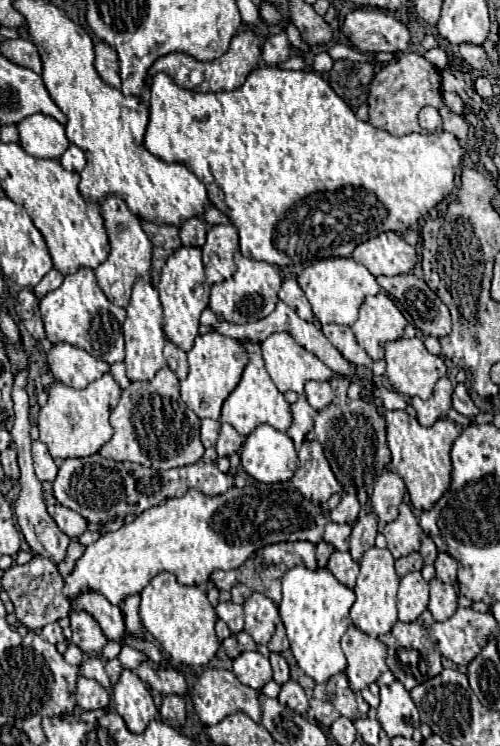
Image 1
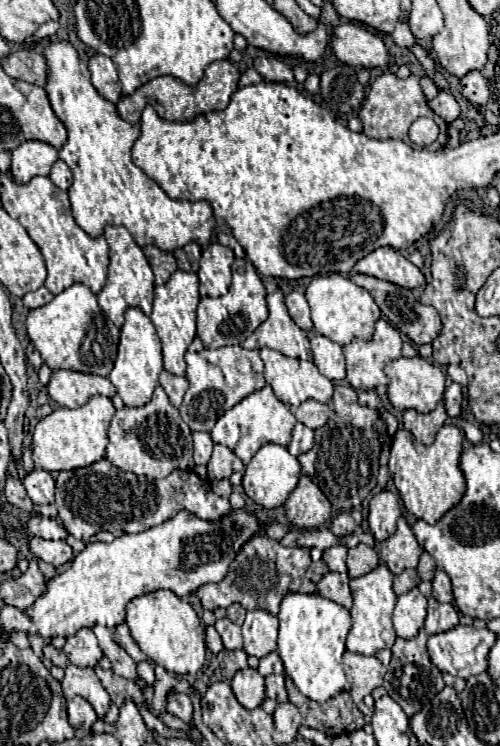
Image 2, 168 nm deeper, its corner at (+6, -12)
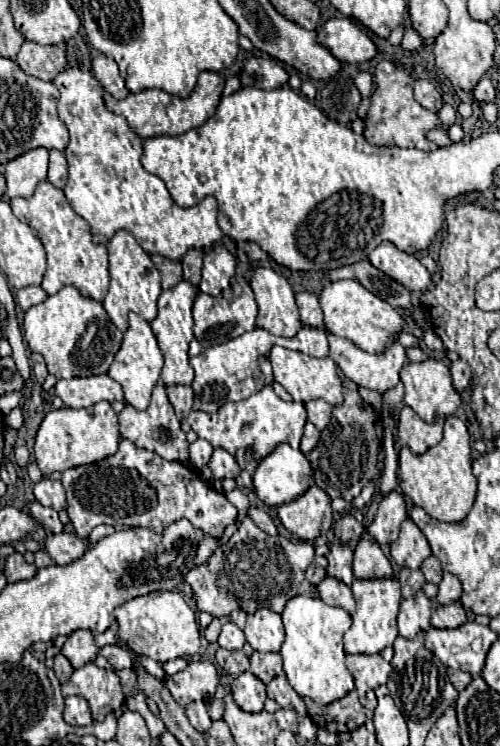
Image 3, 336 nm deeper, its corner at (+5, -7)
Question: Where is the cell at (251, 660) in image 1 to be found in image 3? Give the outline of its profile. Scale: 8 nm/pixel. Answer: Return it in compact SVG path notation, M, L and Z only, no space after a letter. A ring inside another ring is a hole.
M251 671L241 673L239 677L233 679L231 683L231 693L235 703L249 713L257 713L263 709L263 703L267 699L265 693L265 683L261 679L257 679Z

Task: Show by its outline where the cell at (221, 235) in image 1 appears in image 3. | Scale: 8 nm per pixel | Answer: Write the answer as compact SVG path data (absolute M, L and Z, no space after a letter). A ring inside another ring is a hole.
M215 247L203 257L203 279L199 283L199 289L207 295L219 295L225 287L229 287L231 277L235 275L237 259L225 249Z

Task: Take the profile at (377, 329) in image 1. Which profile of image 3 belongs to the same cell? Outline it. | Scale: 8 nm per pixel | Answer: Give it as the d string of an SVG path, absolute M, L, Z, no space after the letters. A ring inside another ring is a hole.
M329 335L329 347L331 347L331 359L341 367L345 377L355 381L359 387L375 389L379 393L383 393L399 383L399 371L407 363L405 347L397 339L393 339L393 343L381 355L371 355L371 353L359 349L355 343L351 343L343 337L335 337L335 335Z

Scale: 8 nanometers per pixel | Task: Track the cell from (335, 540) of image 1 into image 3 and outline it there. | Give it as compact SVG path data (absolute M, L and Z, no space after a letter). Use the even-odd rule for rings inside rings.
M335 541L335 543L329 547L327 561L329 561L327 575L333 575L333 577L341 579L341 581L347 583L347 585L353 583L353 573L351 573L353 549L351 549L347 543L339 543L339 541Z

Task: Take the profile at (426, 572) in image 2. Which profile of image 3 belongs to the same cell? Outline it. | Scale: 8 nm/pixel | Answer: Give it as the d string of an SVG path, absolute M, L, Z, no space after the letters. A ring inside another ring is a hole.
M429 555L429 557L423 561L421 571L423 571L425 579L427 579L429 583L435 583L435 585L437 585L437 583L441 581L441 577L443 577L441 563L439 563L439 559L437 559L437 557L433 557L433 555Z

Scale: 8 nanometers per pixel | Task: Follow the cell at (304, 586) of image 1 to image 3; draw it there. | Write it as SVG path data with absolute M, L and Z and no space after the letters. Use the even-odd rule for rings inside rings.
M305 595L289 599L281 615L285 625L285 643L281 647L283 671L291 687L301 697L311 697L319 705L341 699L351 689L355 689L353 677L345 667L343 651L343 633L351 627L351 615L341 607L323 603L319 597Z

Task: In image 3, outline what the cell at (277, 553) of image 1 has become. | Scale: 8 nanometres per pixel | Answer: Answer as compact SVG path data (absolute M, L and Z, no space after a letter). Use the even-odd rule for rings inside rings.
M245 517L239 525L239 529L233 533L233 537L209 559L205 567L195 567L185 575L185 581L193 587L195 599L197 599L197 609L207 611L213 617L223 617L229 615L233 609L243 609L245 613L253 613L261 607L267 607L275 613L281 613L285 603L295 597L295 595L307 595L307 597L317 597L317 587L305 579L305 571L309 563L313 561L313 543L311 541L295 541L287 537L271 537L265 531L261 531L251 517Z

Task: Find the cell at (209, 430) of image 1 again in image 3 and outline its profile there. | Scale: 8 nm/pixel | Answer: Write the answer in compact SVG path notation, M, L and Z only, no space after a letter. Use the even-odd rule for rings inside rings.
M197 439L195 443L189 445L189 453L191 453L191 455L189 455L191 463L193 463L197 469L201 469L203 465L209 463L209 457L211 457L211 453L213 453L213 447L211 447L211 443L205 441L205 439Z

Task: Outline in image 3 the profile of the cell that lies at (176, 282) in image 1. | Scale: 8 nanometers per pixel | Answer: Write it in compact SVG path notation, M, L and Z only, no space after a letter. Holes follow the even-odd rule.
M181 281L175 287L171 287L159 295L159 301L157 301L159 311L157 311L157 317L151 321L151 327L153 327L153 333L161 347L161 353L165 357L165 365L163 365L163 373L161 373L161 379L165 385L177 385L177 383L189 385L193 381L193 367L189 365L187 349L193 339L191 307L193 307L197 293L199 293L199 289L193 283Z

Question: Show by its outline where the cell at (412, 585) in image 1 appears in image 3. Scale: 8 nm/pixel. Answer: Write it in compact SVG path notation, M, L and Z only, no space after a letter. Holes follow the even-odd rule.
M417 591L413 597L403 599L397 615L399 635L405 639L415 639L419 631L427 631L431 627L431 601L423 591Z

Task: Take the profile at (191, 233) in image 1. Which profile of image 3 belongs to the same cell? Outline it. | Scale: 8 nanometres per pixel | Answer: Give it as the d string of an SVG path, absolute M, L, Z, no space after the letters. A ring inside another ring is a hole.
M189 249L185 253L185 257L181 259L183 265L183 279L191 281L193 285L197 285L201 281L201 263L203 263L203 251L199 249Z

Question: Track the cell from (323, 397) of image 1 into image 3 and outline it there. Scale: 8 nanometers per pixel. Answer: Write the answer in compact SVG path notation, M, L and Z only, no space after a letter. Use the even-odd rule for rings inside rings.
M313 399L313 401L307 401L305 403L305 409L307 409L307 419L319 429L323 431L331 419L331 405L323 399Z

